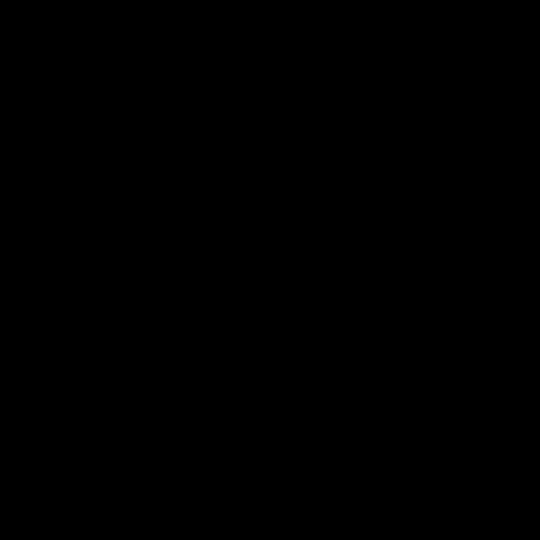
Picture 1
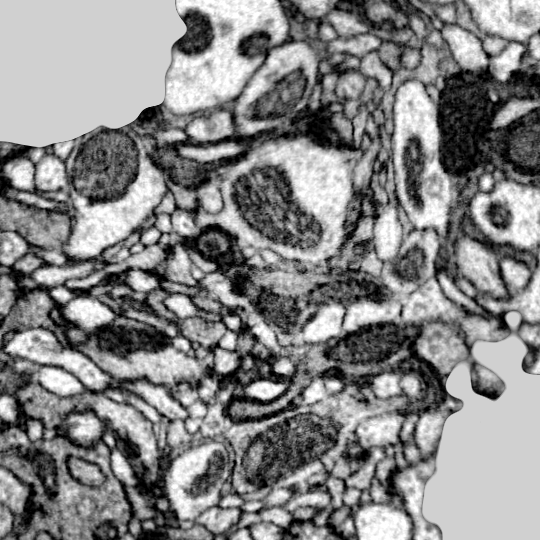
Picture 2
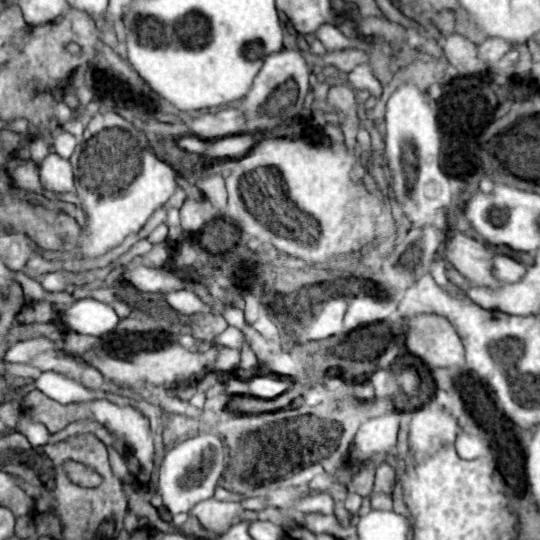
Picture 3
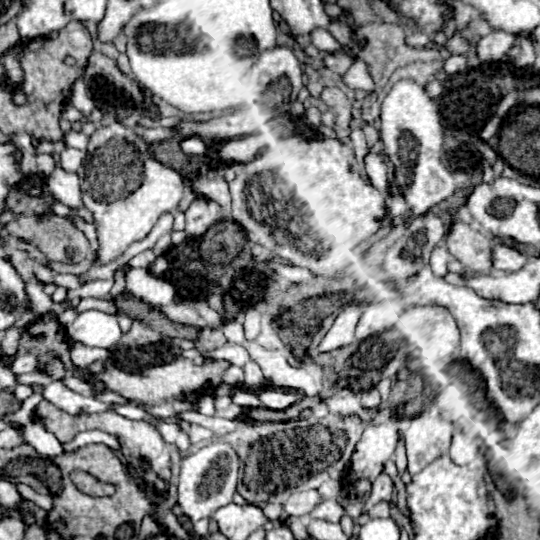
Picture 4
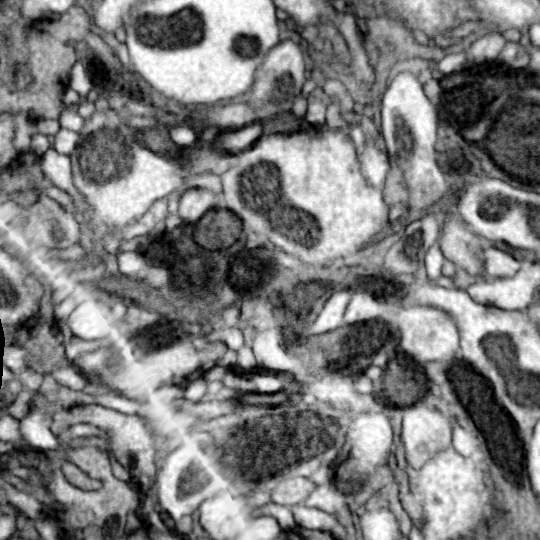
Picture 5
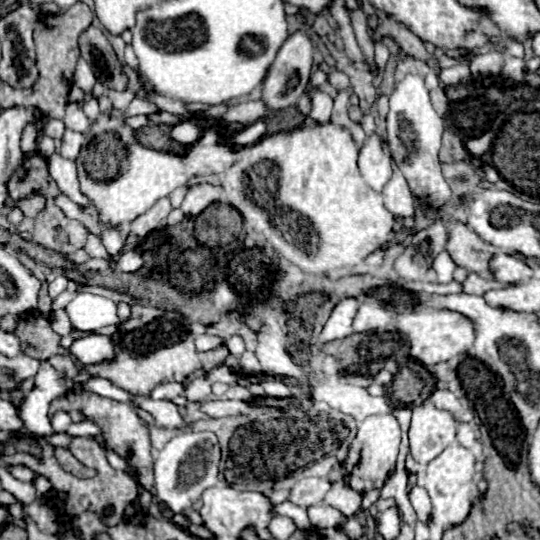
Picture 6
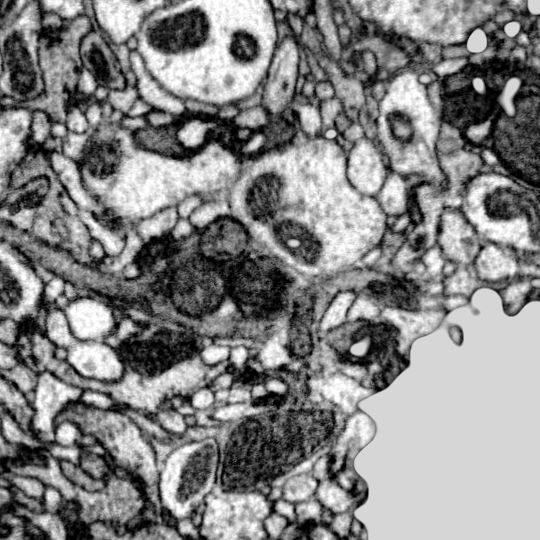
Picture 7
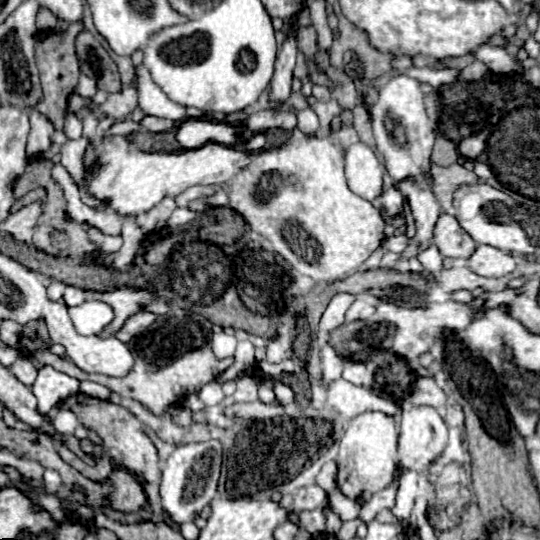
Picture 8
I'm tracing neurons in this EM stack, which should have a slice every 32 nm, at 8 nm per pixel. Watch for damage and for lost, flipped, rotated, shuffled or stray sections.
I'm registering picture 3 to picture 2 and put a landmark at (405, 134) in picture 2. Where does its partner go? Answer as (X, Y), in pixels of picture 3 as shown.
(400, 141)

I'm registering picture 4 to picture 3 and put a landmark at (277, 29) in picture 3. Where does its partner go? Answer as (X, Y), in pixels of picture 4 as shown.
(271, 27)

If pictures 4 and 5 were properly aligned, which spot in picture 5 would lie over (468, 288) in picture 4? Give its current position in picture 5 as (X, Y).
(464, 294)

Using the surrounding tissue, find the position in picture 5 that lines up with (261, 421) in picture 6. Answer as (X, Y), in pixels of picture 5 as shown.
(253, 418)

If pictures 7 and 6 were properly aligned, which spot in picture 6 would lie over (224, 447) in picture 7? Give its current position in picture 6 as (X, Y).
(224, 442)

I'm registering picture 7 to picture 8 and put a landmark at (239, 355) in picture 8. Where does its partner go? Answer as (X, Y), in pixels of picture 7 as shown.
(233, 363)

